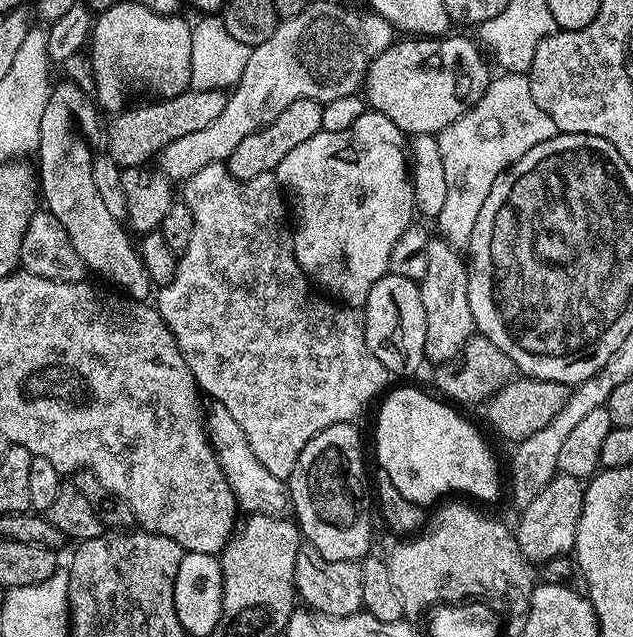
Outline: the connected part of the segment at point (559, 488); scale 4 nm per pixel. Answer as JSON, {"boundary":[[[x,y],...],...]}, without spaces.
{"boundary":[[[557,473],[555,478],[538,492],[538,496],[529,498],[519,511],[520,519],[514,522],[514,533],[521,552],[529,563],[541,564],[555,557],[571,555],[576,549],[578,520],[582,516],[582,500],[585,483],[568,474]]]}

